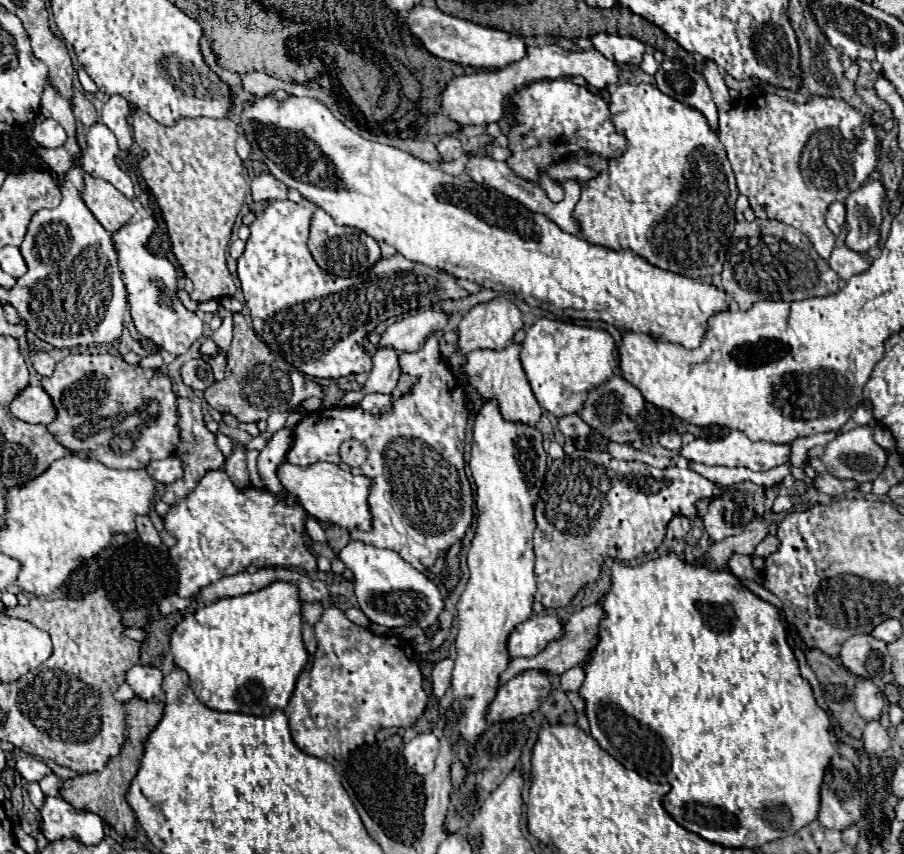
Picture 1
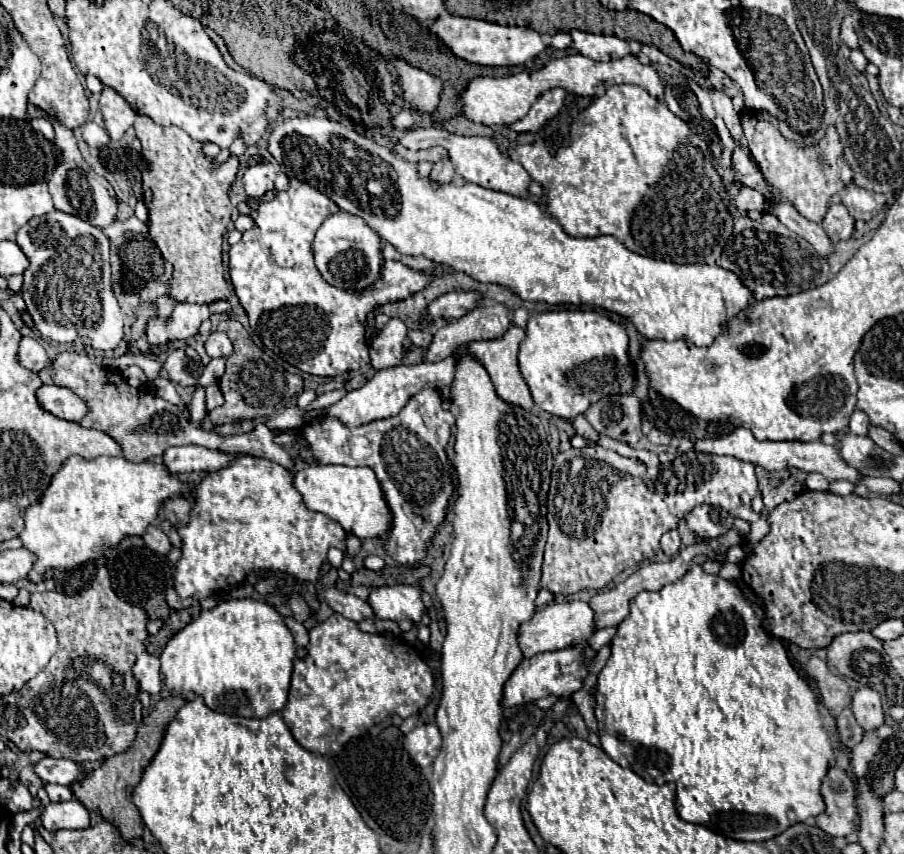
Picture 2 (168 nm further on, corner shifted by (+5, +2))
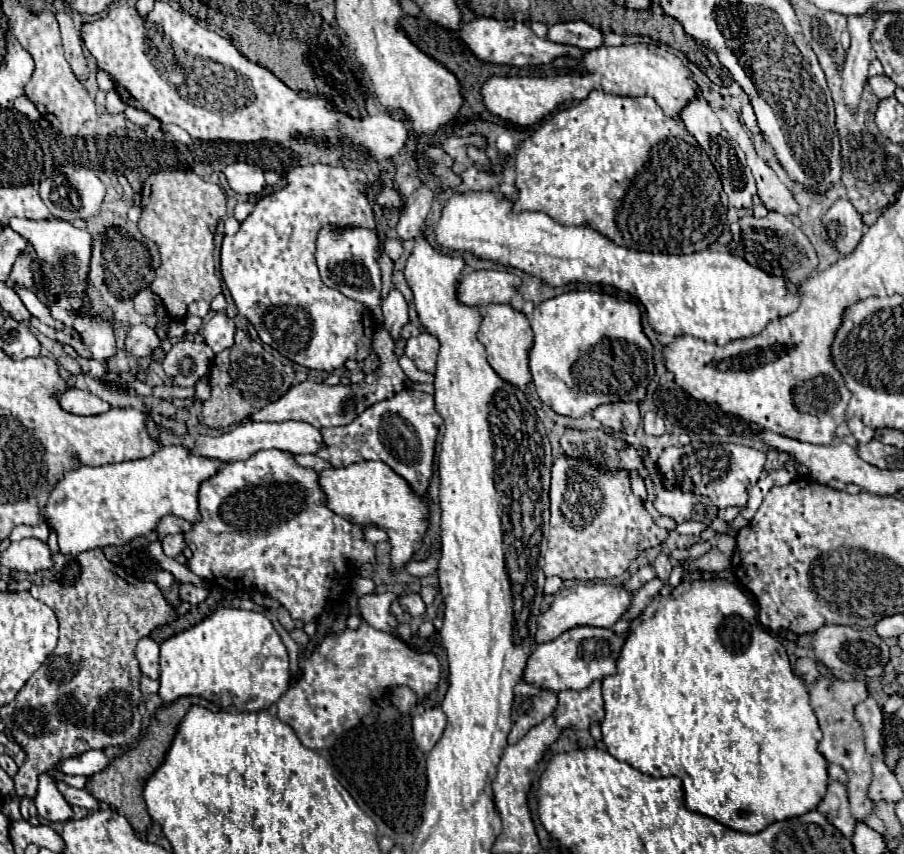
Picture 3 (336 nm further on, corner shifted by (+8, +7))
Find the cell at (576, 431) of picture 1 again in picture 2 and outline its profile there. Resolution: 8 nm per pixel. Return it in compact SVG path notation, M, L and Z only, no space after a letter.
M578 415L576 419L572 419L572 427L576 429L576 433L580 435L580 437L584 437L584 439L588 439L590 443L598 443L598 433L594 431L594 427L584 419L584 415Z

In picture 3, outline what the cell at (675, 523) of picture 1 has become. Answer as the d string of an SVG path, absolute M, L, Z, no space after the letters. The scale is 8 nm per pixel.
M661 554L661 556L657 556L657 558L655 558L653 568L655 568L655 572L657 572L657 578L659 578L659 580L663 580L663 582L667 582L667 578L669 578L669 574L671 574L671 568L673 568L673 566L669 564L669 556Z

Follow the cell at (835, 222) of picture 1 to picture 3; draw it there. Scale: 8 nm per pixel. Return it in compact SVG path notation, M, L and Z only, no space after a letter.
M837 200L823 218L823 230L835 250L847 256L863 236L863 220L849 200Z

